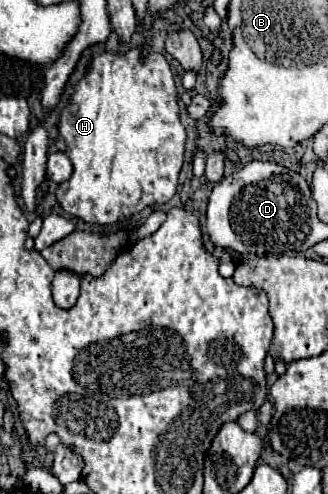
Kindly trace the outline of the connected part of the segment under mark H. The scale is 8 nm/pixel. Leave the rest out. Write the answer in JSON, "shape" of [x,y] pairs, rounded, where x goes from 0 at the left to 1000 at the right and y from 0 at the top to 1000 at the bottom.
{"shape":[[[409,97],[378,113],[329,105],[293,113],[268,150],[232,174],[220,206],[183,235],[171,296],[220,324],[226,348],[213,364],[177,377],[171,401],[195,429],[238,437],[256,449],[335,457],[421,433],[445,417],[494,417],[537,393],[543,352],[561,328],[567,263],[543,239],[530,154],[500,113],[451,109],[445,126],[427,126],[427,109],[427,97]]]}

